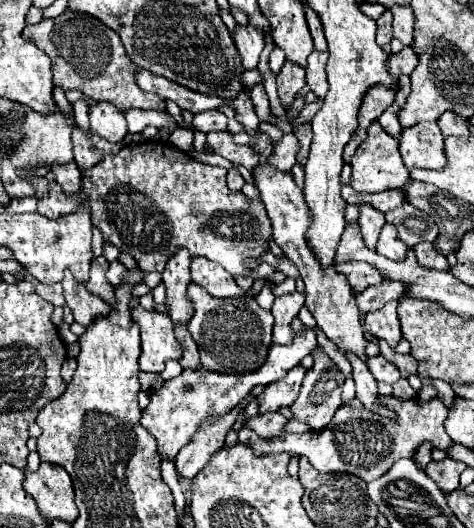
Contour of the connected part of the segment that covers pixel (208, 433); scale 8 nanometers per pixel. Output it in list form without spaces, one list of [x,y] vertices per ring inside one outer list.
[[[248,395],[234,411],[230,411],[228,415],[220,417],[220,419],[212,419],[200,425],[200,431],[194,435],[194,439],[178,453],[178,457],[174,459],[176,471],[180,477],[184,479],[192,479],[204,465],[208,465],[208,459],[224,447],[224,437],[228,433],[228,429],[234,425],[238,413],[242,407],[246,407],[252,401],[252,395]]]

